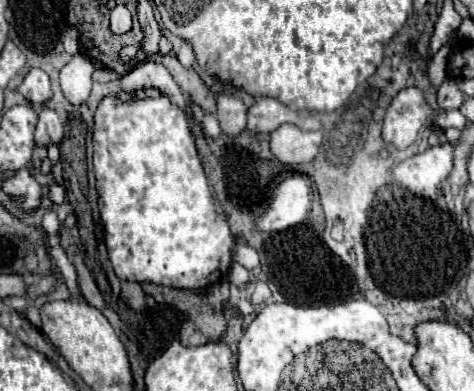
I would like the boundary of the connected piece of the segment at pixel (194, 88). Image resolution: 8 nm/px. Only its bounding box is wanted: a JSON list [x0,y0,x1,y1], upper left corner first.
[152,54,216,112]

